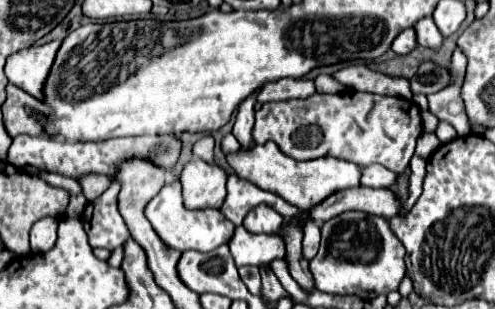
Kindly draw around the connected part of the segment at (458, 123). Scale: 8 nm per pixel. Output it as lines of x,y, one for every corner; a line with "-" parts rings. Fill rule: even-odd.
455,49
453,61
451,61
451,75
453,75
451,83
443,91
437,91
427,97
429,111
437,119
451,123
459,135
467,135
471,131
463,99
461,99
461,85
463,85
463,77
465,77
465,67
467,67
465,55
461,53
461,49

